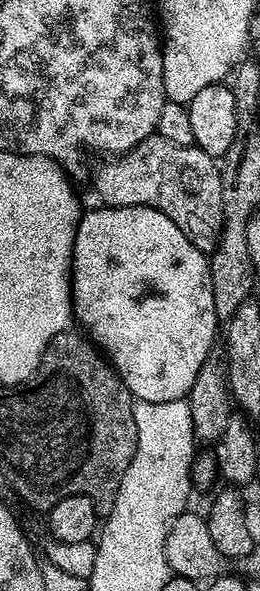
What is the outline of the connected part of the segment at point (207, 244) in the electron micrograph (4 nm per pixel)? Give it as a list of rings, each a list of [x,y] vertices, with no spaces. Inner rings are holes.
[[[155,134],[142,140],[138,146],[127,151],[125,155],[115,156],[104,162],[108,163],[102,164],[96,171],[96,191],[100,194],[99,202],[101,204],[109,207],[153,207],[162,213],[166,213],[166,217],[170,217],[170,221],[174,221],[174,225],[178,225],[178,229],[182,229],[182,233],[186,233],[186,237],[190,237],[190,241],[198,250],[205,253],[216,250],[216,240],[220,238],[220,230],[224,224],[224,206],[222,205],[222,181],[220,180],[221,168],[213,156],[206,154],[201,147],[174,145],[174,141],[166,141],[166,137]]]

